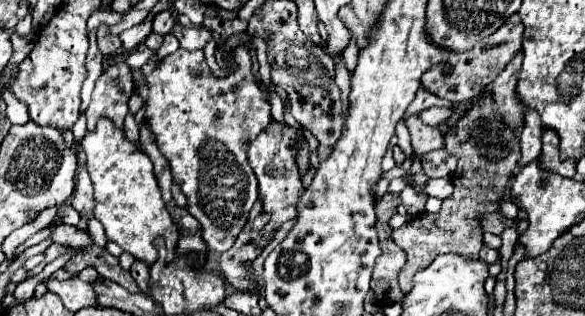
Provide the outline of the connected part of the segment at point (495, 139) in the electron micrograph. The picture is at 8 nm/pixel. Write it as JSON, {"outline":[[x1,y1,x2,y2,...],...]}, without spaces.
{"outline":[[483,93,479,101,453,125,445,135,445,149,457,157,457,169,453,173,453,195,447,197,439,213,421,213,399,229,391,231,391,239,405,251,407,263,399,273,399,285,403,293,409,293,411,279,417,271,429,267,441,253,459,253,469,259,479,259,483,231,479,223,481,213,499,211,499,199,507,187,507,181,519,171,519,141,513,129,507,129,495,109,495,101,489,93]]}

